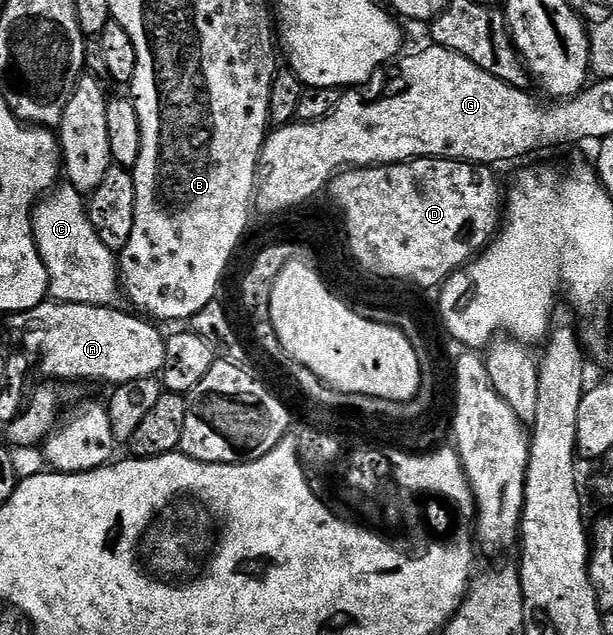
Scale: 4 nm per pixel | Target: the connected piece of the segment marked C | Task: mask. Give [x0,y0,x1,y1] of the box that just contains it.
[32,183,122,306]

